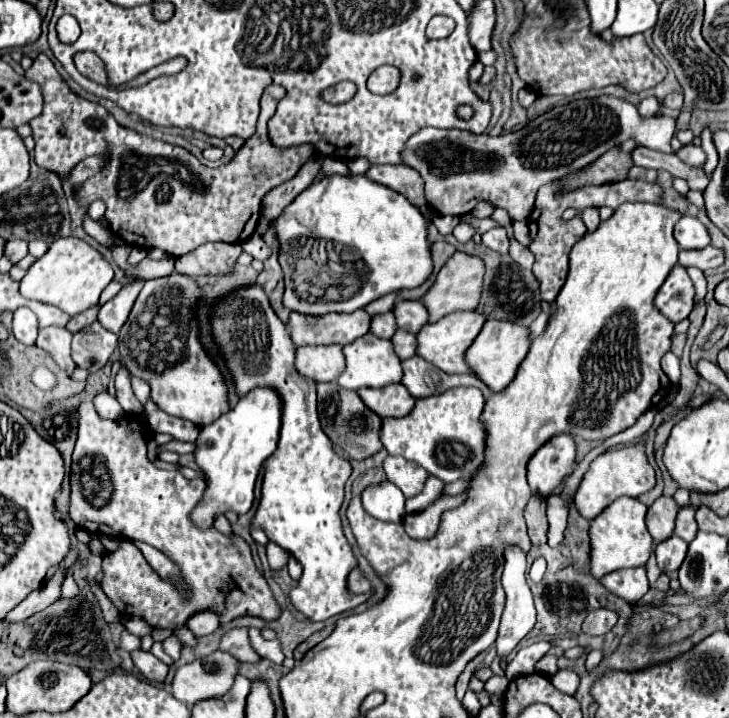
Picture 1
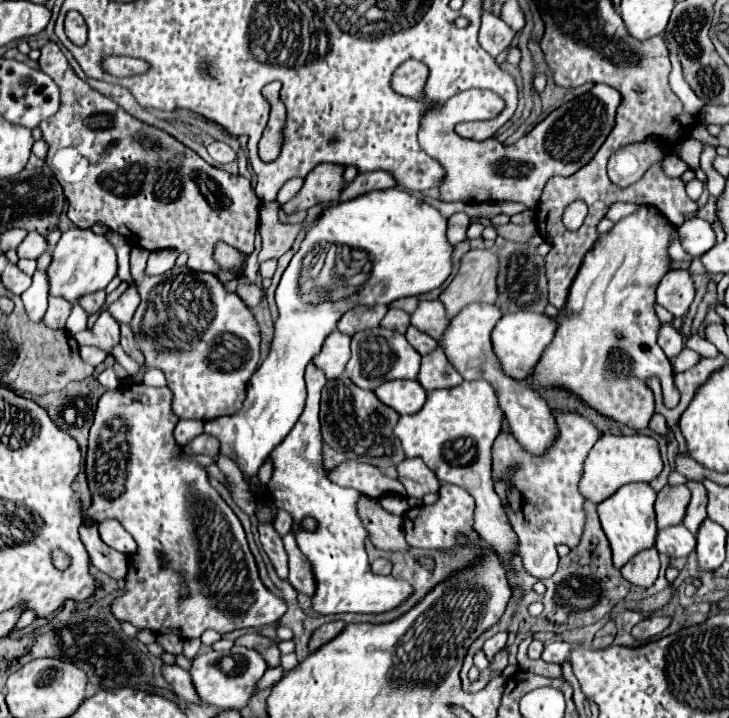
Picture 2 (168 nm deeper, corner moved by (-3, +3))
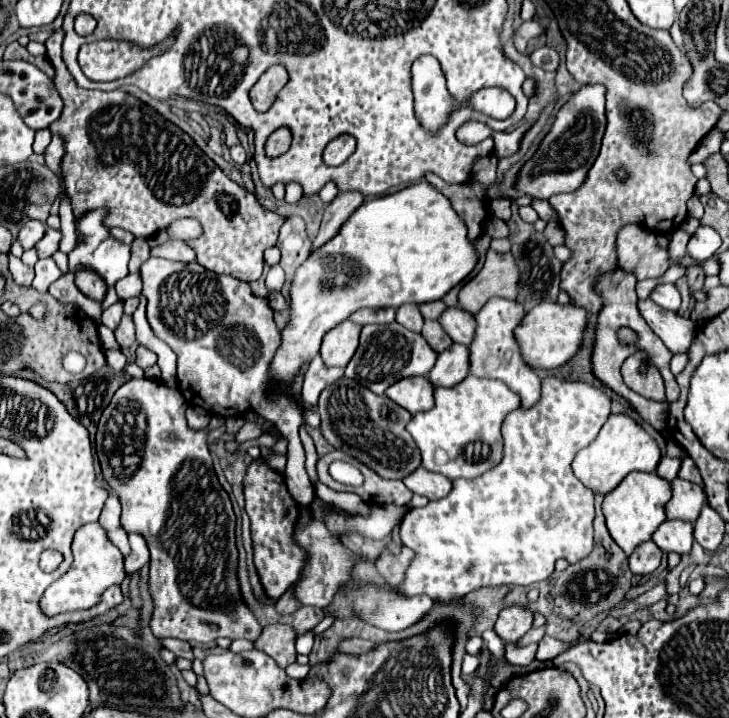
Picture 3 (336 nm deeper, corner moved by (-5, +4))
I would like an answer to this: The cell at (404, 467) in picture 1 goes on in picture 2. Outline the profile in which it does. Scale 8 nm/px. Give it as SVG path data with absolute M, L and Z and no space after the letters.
M420 458L404 460L398 466L398 480L404 484L404 488L408 490L408 496L412 498L422 498L424 494L438 492L440 488L438 478Z

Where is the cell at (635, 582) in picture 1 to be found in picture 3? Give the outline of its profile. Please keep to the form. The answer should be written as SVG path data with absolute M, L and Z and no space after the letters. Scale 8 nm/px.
M646 541L630 555L630 571L636 575L650 575L658 569L662 559L662 551L654 541Z

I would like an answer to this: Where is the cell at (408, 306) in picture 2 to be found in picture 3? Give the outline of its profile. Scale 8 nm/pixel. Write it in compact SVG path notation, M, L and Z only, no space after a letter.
M430 301L430 303L422 303L420 305L420 313L424 319L436 319L440 317L440 311L444 311L446 305L442 301Z

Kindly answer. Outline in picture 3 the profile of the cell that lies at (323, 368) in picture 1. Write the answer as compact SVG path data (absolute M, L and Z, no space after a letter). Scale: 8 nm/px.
M350 321L340 323L340 327L324 335L322 349L320 349L324 365L326 367L346 367L358 347L358 335L360 335L360 327L356 327Z

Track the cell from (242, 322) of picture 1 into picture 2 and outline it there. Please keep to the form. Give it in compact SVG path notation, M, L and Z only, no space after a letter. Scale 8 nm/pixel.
M308 364L304 380L308 388L306 408L298 418L296 426L292 428L290 436L286 436L286 440L282 440L282 444L272 452L274 474L268 482L268 490L274 498L274 504L280 510L288 510L292 514L294 524L300 524L302 516L312 516L318 520L318 528L314 532L306 532L300 528L296 530L298 548L308 556L316 574L316 592L312 598L312 606L320 614L382 614L394 610L408 596L414 594L414 588L404 580L396 580L392 576L378 576L372 572L364 550L368 532L358 516L358 500L362 494L358 490L332 484L326 476L326 468L322 466L322 436L318 410L320 390L326 384L326 376L314 364Z

